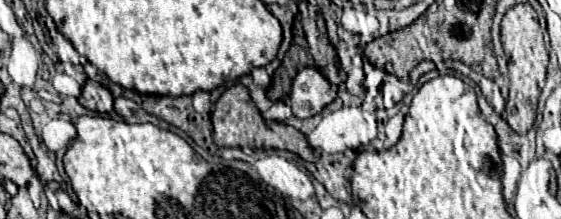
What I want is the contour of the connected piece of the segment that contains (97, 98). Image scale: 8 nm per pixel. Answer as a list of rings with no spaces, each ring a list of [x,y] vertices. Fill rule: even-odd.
[[[88,80],[82,88],[82,94],[80,94],[80,104],[88,110],[94,110],[98,114],[110,114],[114,110],[114,98],[110,94],[108,88],[104,88],[102,84],[98,82],[92,82]]]

